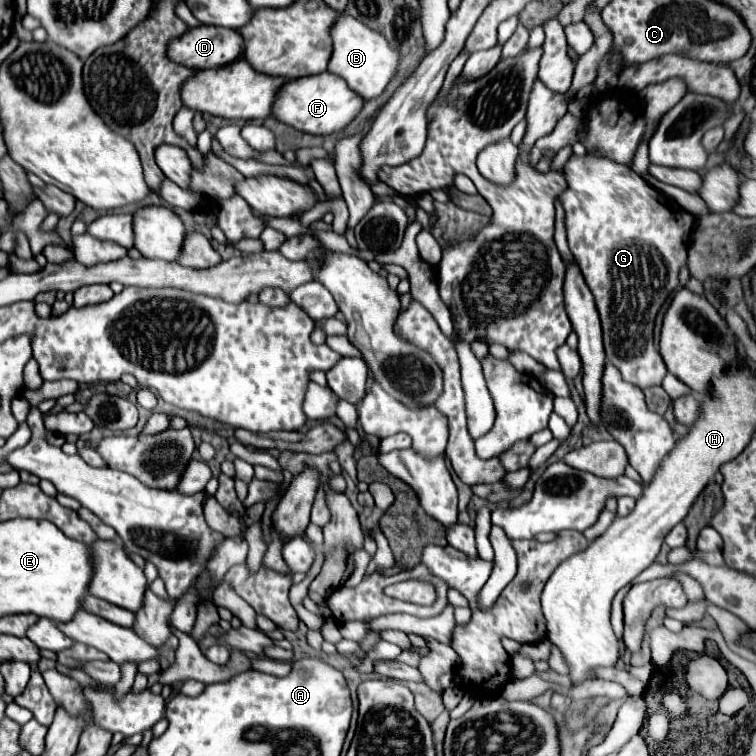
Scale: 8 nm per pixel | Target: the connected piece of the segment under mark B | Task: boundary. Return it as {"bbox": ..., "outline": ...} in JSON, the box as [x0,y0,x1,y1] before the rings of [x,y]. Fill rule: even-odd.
{"bbox":[327,13,399,99],"outline":[[[341,13],[333,23],[331,39],[333,39],[333,53],[331,53],[327,71],[341,75],[347,81],[347,85],[363,99],[381,95],[397,71],[397,65],[399,65],[397,49],[393,49],[381,33],[365,27],[361,21],[345,13]]]}

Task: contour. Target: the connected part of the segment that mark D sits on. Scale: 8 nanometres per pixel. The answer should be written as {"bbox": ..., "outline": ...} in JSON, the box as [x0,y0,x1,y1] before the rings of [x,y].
{"bbox":[167,25,243,69],"outline":[[[199,25],[173,39],[167,57],[189,69],[223,67],[243,55],[243,39],[233,29]]]}

